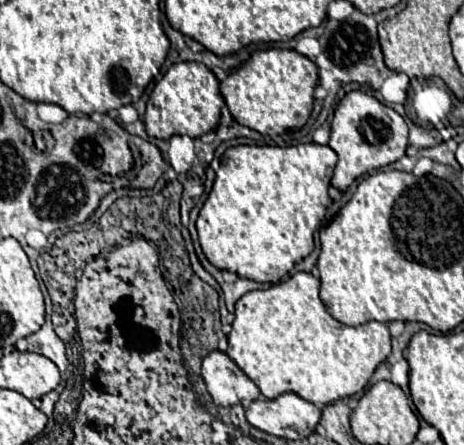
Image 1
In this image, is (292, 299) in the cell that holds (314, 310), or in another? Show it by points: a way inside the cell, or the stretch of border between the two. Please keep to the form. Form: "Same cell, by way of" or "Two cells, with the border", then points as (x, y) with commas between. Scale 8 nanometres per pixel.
Same cell, by way of (301, 308)

